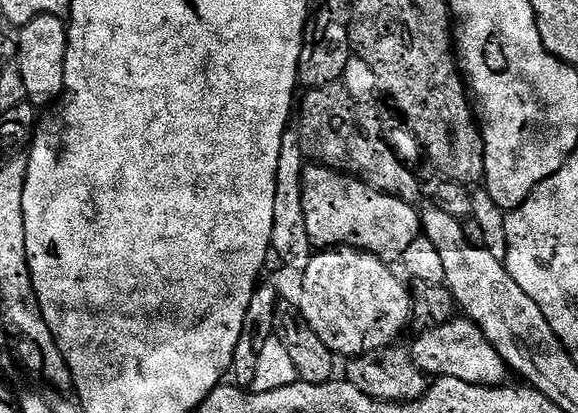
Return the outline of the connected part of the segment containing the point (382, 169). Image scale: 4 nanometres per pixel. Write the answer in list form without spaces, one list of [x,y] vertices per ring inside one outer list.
[[[344,83],[310,88],[304,95],[299,100],[295,131],[301,137],[301,150],[310,161],[355,176],[380,192],[398,196],[401,200],[429,200],[425,202],[432,202],[447,214],[458,218],[468,217],[472,213],[473,197],[470,189],[464,184],[456,184],[454,180],[442,178],[433,170],[416,176],[381,137],[381,124],[376,114],[369,109],[370,105],[355,99]]]

